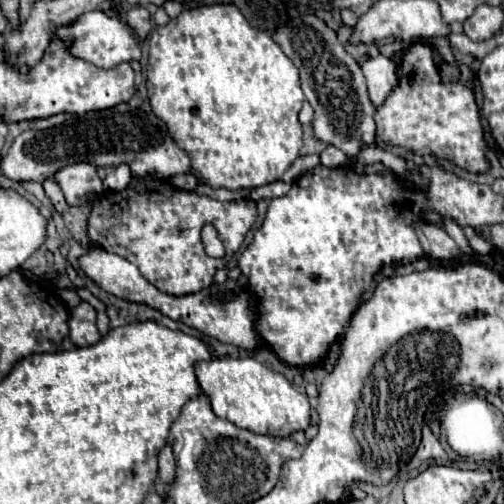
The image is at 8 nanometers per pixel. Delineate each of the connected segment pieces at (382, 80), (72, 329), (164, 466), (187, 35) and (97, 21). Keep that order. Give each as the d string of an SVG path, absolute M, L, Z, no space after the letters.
M377 55L363 63L363 75L367 79L369 99L379 109L387 99L387 95L397 85L397 67L391 59Z
M81 301L77 307L71 309L69 313L69 337L77 347L87 347L87 345L95 345L101 335L97 331L95 325L95 309Z
M163 445L159 451L159 477L163 483L171 483L175 479L175 457L171 445Z
M211 5L211 7L183 9L167 25L155 27L151 31L149 61L147 61L147 93L149 93L149 103L151 103L153 113L161 121L165 121L167 131L173 137L175 145L189 155L191 173L199 179L199 183L207 183L213 189L225 187L225 189L231 189L231 191L239 191L239 189L255 189L255 187L279 181L281 175L287 171L287 167L299 157L299 149L303 145L303 127L301 127L297 115L299 115L301 105L305 101L305 95L303 95L303 89L301 89L301 79L299 79L299 69L281 51L279 43L275 43L271 35L253 29L233 5Z
M91 11L91 13L83 13L79 15L73 23L69 25L61 25L53 31L51 39L55 41L63 41L63 43L71 43L67 47L67 51L83 61L89 61L93 65L97 65L99 69L113 69L119 63L125 61L133 61L141 57L141 49L135 41L135 35L131 31L129 25L125 25L123 21L119 21L117 17L111 17L103 11Z

